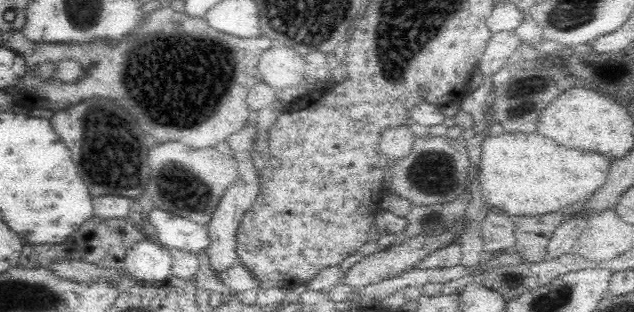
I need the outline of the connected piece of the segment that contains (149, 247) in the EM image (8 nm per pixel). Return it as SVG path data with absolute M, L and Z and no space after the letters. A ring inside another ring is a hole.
M149 239L135 243L127 249L125 270L138 281L163 282L171 276L173 258L167 247L156 244Z

